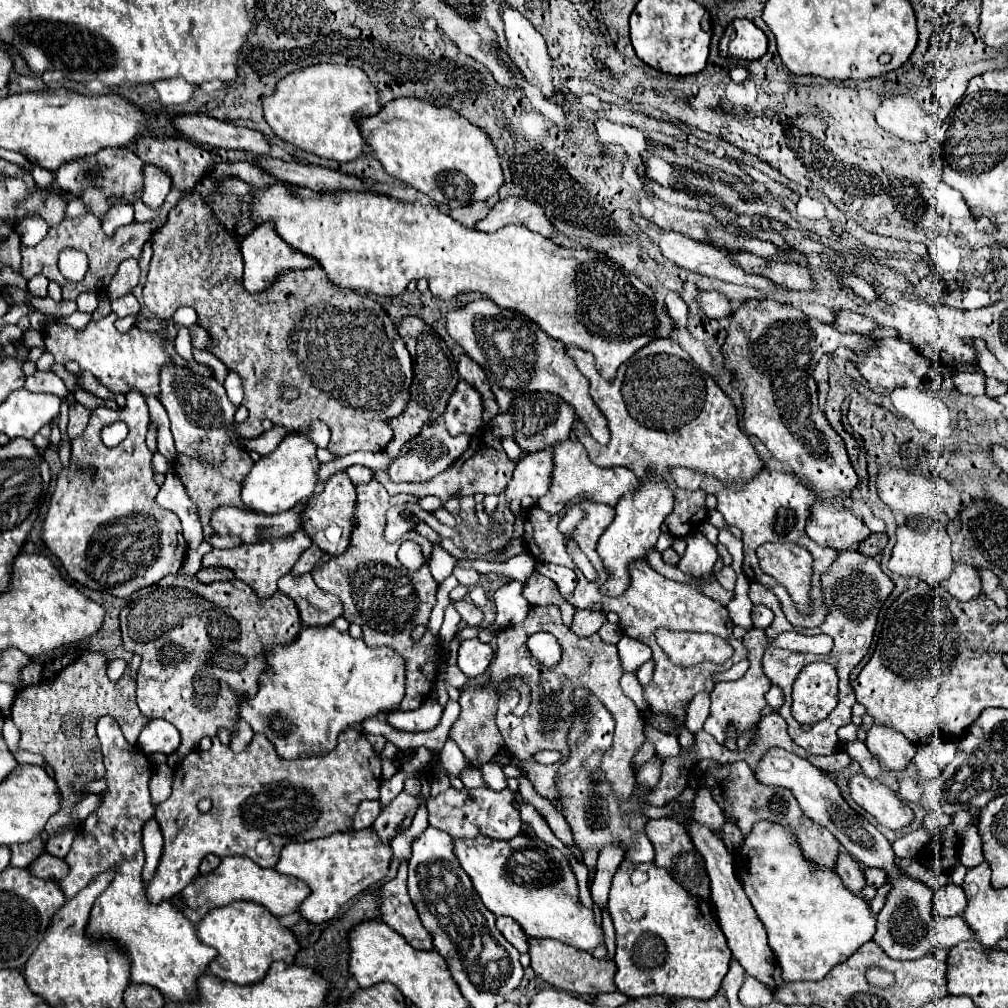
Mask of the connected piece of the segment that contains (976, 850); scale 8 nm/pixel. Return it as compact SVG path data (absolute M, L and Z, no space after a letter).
M976 820L974 824L970 824L970 830L966 830L964 834L966 838L962 840L962 848L960 848L960 864L970 870L978 864L984 862L984 856L982 856L982 840L980 840L980 834L976 830Z

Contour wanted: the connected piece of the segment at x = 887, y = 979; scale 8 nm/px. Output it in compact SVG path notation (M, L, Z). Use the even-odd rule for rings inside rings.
M870 968L866 976L868 976L870 984L874 984L874 986L892 986L894 984L894 976L880 968Z

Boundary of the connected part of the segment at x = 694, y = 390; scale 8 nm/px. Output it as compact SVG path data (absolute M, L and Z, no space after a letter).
M656 338L656 342L646 344L630 362L620 366L612 382L598 376L594 356L576 346L566 346L564 350L588 378L590 396L608 422L610 442L602 446L594 442L580 418L574 420L574 434L588 450L590 460L598 466L624 466L640 480L648 472L666 480L668 468L684 466L704 470L734 488L744 486L764 468L754 444L738 428L732 400L718 388L710 374L690 360L690 354L684 352L676 340Z

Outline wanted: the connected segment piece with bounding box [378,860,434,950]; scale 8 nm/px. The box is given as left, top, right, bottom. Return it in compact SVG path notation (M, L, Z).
M408 862L400 863L398 876L384 884L378 892L382 902L382 916L380 920L394 928L398 934L406 938L406 942L418 950L434 950L430 942L430 932L424 930L416 910L410 902L407 890Z

